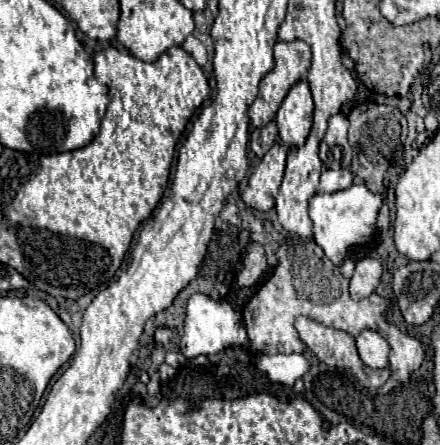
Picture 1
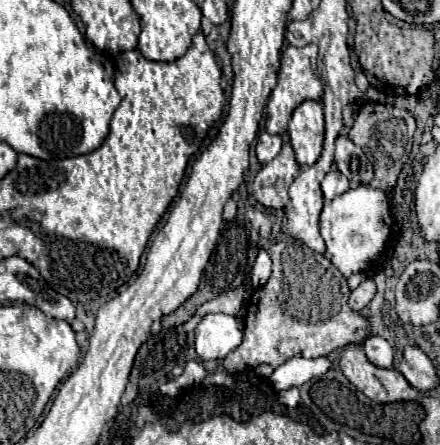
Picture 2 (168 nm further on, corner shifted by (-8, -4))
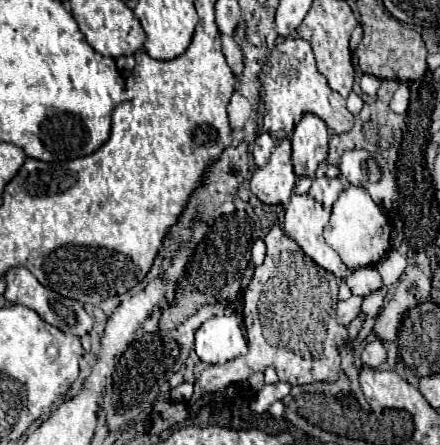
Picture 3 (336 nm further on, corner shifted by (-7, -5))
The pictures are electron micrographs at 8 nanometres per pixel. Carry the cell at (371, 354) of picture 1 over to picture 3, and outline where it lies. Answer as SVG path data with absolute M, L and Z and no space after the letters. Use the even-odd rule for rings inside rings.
M367 341L361 349L361 363L367 367L377 369L381 363L387 359L387 349L383 347L381 341Z

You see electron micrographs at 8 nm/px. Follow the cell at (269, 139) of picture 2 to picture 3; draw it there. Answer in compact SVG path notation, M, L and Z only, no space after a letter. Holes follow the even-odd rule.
M261 133L261 135L255 139L255 147L253 147L255 165L257 165L257 167L263 167L263 165L269 161L273 149L275 149L275 141L271 139L271 135L269 135L269 133Z

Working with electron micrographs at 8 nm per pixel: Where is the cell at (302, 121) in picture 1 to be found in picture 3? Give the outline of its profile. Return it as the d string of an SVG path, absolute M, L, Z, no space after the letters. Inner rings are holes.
M305 113L295 125L291 135L293 145L293 167L299 177L313 177L319 163L327 159L329 131L321 117Z

